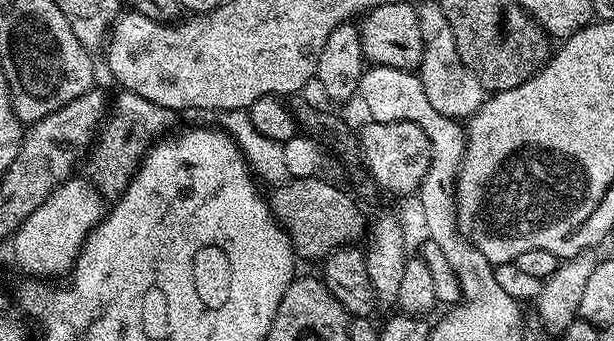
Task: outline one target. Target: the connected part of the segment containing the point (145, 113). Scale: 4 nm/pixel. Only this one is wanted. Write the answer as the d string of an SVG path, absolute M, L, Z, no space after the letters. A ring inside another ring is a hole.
M119 91L115 102L112 105L110 102L101 122L101 128L85 157L86 180L94 185L100 197L118 199L123 196L124 191L127 190L127 184L131 181L131 176L139 168L139 162L147 154L149 146L170 130L167 128L174 123L175 117L177 113L174 109L161 107L136 93Z

